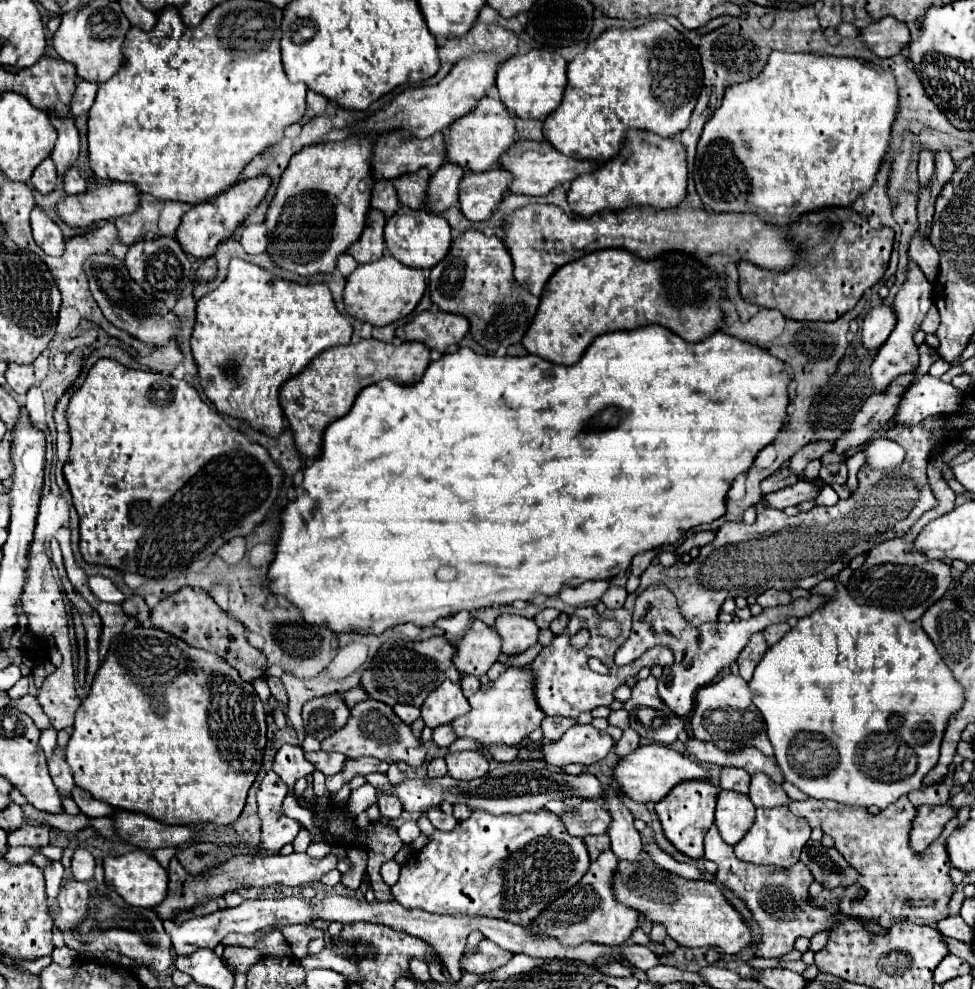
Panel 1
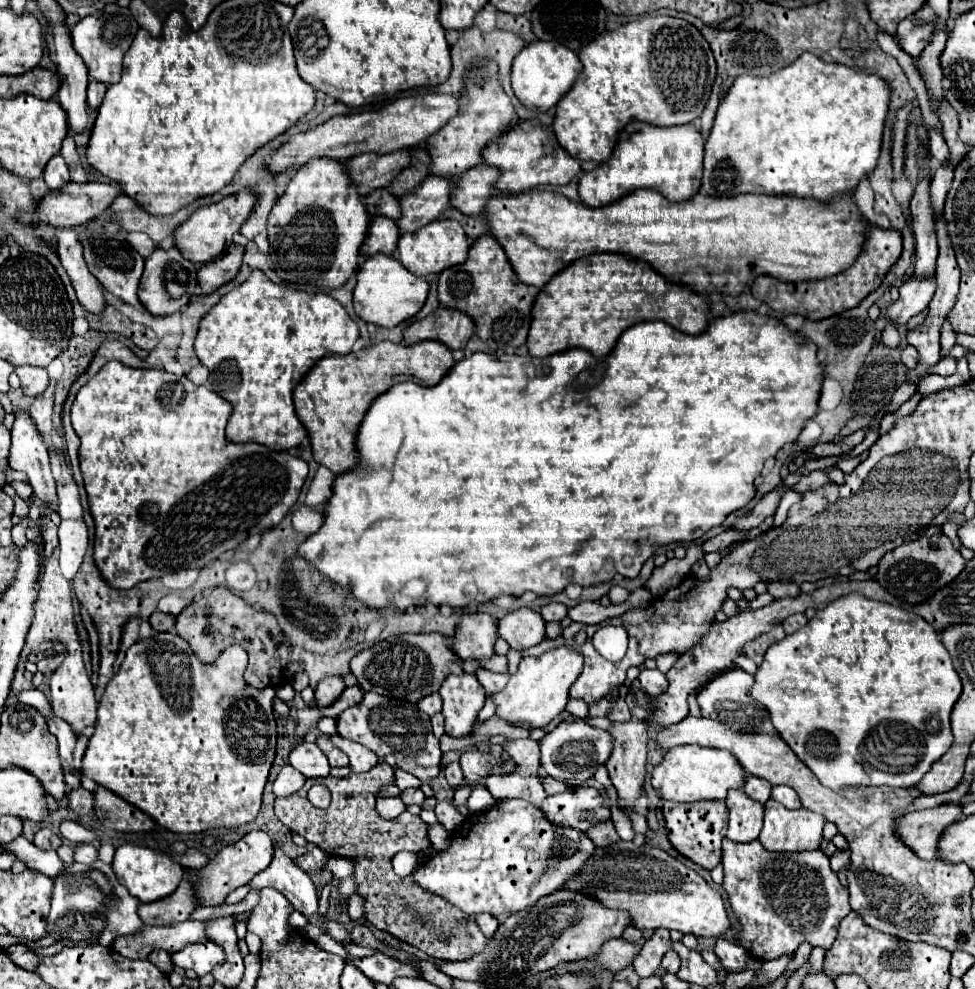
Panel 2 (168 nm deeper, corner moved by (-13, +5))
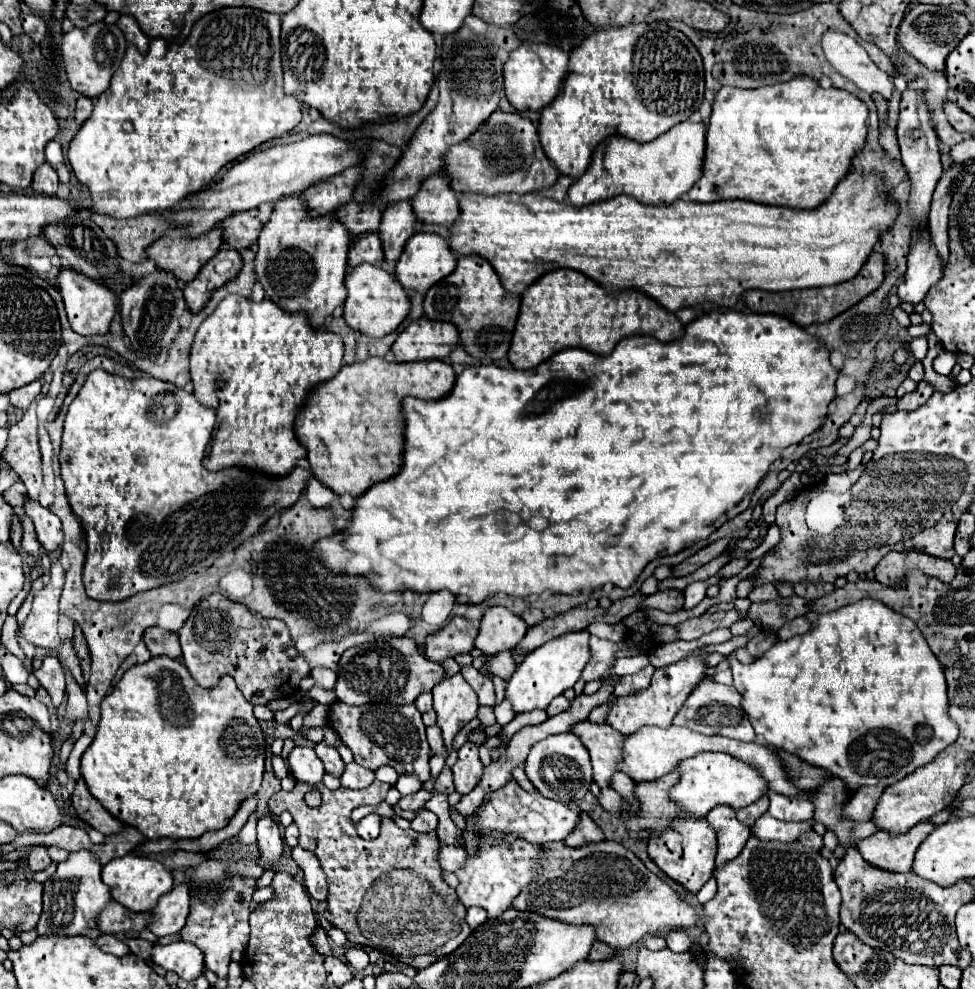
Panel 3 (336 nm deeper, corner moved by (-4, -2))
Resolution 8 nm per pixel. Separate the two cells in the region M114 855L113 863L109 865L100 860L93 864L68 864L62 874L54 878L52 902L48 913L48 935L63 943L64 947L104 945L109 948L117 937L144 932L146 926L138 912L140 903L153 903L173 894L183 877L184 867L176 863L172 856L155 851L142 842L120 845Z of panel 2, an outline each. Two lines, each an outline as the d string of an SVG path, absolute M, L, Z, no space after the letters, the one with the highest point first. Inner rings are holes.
M123 844L116 848L115 858L111 868L116 873L121 885L125 886L129 894L137 897L140 903L153 903L161 898L173 894L183 877L184 867L176 863L172 856L158 852L144 845Z
M100 860L93 864L74 862L54 878L48 935L64 947L104 945L109 948L117 937L144 932L146 926L139 915L139 907L140 901L121 885L110 864Z

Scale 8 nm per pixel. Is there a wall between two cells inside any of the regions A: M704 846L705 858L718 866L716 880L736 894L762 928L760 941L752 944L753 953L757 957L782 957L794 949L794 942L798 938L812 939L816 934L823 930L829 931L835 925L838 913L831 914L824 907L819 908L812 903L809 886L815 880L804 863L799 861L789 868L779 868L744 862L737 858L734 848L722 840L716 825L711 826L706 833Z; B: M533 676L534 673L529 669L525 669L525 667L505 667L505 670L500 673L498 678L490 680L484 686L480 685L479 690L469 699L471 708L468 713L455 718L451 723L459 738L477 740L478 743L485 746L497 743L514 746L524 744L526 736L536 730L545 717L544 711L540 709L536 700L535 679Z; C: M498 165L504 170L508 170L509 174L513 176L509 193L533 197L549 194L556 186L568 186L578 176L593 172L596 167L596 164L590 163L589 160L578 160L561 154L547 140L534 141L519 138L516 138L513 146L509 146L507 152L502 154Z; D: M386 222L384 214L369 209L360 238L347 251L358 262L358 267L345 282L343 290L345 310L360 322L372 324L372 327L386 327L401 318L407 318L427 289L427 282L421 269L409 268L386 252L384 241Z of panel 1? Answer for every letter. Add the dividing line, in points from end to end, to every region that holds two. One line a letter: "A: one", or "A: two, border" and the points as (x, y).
A: one
B: one
C: one
D: two, border (386, 252), (377, 259), (358, 264)

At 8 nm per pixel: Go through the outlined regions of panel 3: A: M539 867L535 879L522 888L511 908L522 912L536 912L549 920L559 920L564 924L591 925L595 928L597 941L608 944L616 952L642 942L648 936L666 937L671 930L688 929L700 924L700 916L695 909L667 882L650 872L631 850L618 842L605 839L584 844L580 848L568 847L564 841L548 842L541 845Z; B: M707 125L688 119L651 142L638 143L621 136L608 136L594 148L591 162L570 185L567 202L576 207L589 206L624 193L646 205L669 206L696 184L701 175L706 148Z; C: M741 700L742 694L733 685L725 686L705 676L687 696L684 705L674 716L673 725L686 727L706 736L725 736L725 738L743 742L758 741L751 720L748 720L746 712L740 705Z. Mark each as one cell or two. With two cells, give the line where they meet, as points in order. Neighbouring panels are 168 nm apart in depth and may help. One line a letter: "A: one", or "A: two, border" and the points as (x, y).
A: one
B: one
C: one

